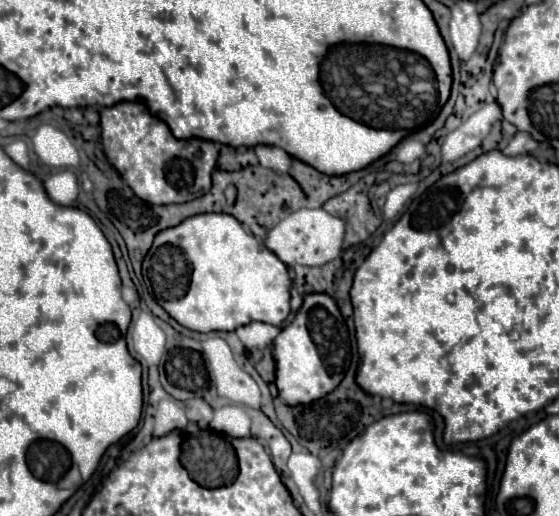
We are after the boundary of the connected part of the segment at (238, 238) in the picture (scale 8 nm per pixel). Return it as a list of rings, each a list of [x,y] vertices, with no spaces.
[[[199,214],[183,220],[175,228],[167,228],[157,234],[150,251],[142,262],[143,275],[148,277],[151,265],[151,284],[155,302],[181,326],[195,332],[235,330],[249,322],[265,322],[281,326],[291,314],[291,276],[289,268],[253,234],[247,234],[243,226],[227,214]]]

